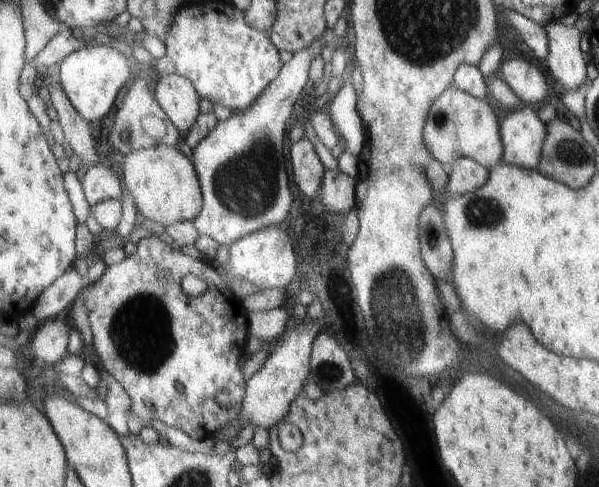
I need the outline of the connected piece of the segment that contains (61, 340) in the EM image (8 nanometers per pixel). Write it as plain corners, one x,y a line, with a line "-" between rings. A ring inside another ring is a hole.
50,319
43,323
38,337
33,341
34,354
46,363
60,365
62,359
70,354
70,331
72,327
66,320

